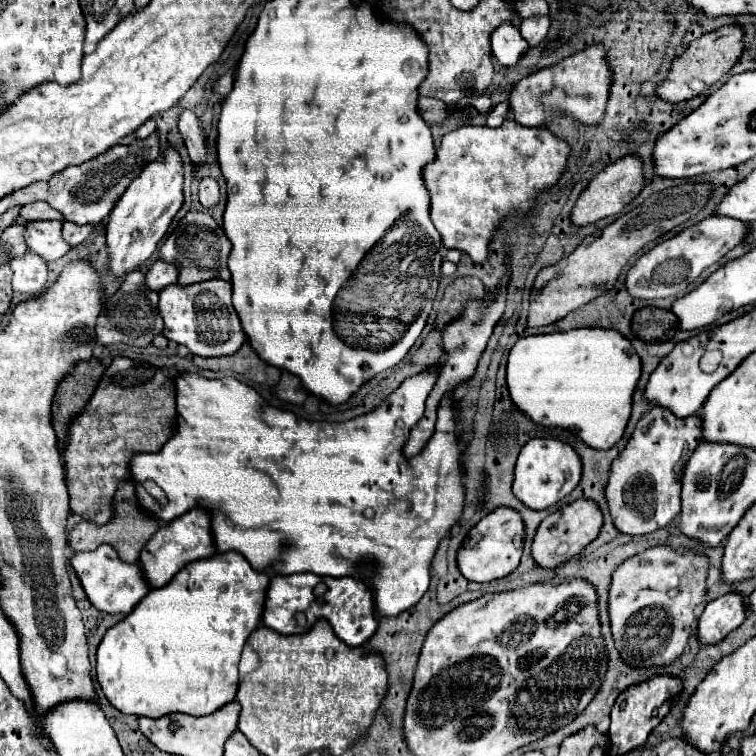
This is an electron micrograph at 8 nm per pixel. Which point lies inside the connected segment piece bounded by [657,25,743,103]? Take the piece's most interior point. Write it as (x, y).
(710, 57)

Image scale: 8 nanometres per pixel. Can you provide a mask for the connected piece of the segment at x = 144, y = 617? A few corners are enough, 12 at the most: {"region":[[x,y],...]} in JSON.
{"region":[[241,553],[189,563],[97,649],[127,715],[211,715],[263,617]]}

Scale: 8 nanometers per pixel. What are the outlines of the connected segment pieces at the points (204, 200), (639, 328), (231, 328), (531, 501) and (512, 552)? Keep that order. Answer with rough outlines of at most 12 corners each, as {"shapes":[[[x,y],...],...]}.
{"shapes":[[[205,177],[199,183],[199,201],[211,209],[219,201],[219,185]],[[643,307],[633,331],[645,341],[669,341],[679,331],[677,315]],[[231,281],[159,291],[163,335],[199,357],[247,341]],[[535,437],[517,457],[513,493],[547,509],[577,487],[581,457]],[[495,509],[457,553],[465,579],[489,583],[517,569],[525,525]]]}

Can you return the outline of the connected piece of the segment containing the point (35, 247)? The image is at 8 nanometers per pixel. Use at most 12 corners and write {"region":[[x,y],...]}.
{"region":[[61,221],[27,223],[29,251],[43,261],[61,259],[71,245]]}

